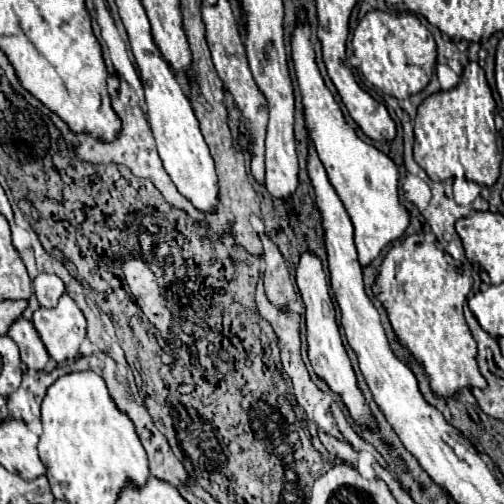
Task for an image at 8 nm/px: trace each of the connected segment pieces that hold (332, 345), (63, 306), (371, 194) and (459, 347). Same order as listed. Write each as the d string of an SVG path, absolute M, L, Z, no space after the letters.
M304 251L300 255L300 263L296 269L296 283L302 295L302 301L306 305L306 333L308 333L308 357L312 363L314 373L324 379L328 383L328 387L336 393L342 395L346 407L350 409L350 415L358 421L358 423L372 423L370 411L364 403L364 397L356 385L356 375L352 371L350 359L346 355L344 343L342 343L342 335L336 323L336 313L334 313L334 305L332 305L332 297L330 297L330 285L328 285L328 277L324 273L322 261L318 255L314 255L312 251Z
M62 295L54 309L40 307L32 319L46 351L56 363L74 361L86 339L86 319L74 299Z
M304 15L294 31L292 59L296 67L298 85L304 97L306 123L312 133L314 147L318 151L318 157L326 169L332 187L336 189L340 201L344 203L352 219L358 261L364 267L372 259L376 259L390 241L398 239L410 223L408 211L398 201L398 169L388 155L378 151L374 145L368 145L362 139L358 139L354 129L344 121L340 107L334 103L334 97L326 89L320 71L316 67L314 49L310 43L310 27L304 25Z
M422 233L408 235L386 253L372 287L388 313L398 343L424 367L430 389L438 399L458 397L462 389L488 387L476 363L476 341L462 313L470 289L470 267L454 261L436 243L428 243Z

